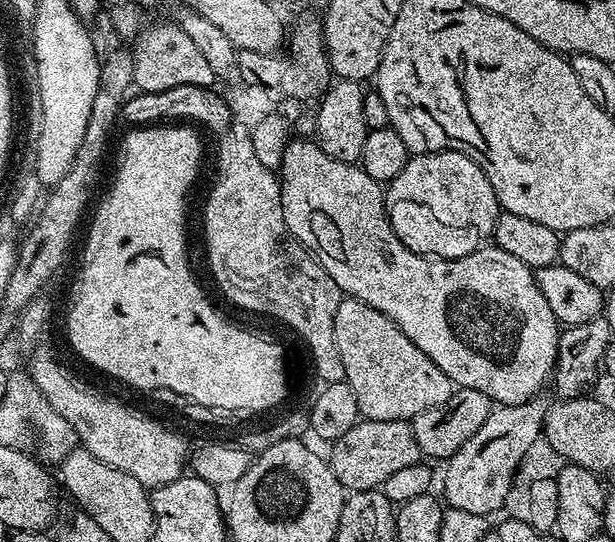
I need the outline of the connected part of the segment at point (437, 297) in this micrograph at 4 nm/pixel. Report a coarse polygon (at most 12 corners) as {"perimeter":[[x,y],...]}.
{"perimeter":[[290,138],[287,229],[458,388],[527,402],[559,324],[534,268],[407,249],[382,184]]}

